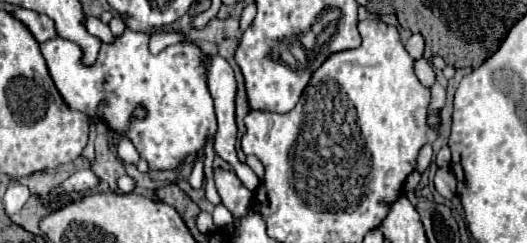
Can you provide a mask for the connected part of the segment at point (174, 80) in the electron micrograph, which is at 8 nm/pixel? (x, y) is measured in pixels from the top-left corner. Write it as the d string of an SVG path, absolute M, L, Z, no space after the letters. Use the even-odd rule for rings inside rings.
M125 28L121 36L115 36L111 44L101 44L95 64L83 64L83 48L65 38L53 38L41 44L41 54L47 62L49 74L71 110L85 112L89 118L99 118L107 124L115 140L129 138L143 160L147 160L151 170L175 170L189 154L201 152L205 142L213 142L217 132L217 120L213 112L213 100L207 88L207 56L191 40L167 46L159 54L149 52L149 34ZM143 106L145 116L135 118L133 110Z

